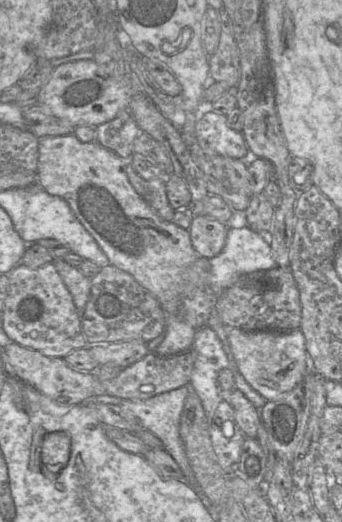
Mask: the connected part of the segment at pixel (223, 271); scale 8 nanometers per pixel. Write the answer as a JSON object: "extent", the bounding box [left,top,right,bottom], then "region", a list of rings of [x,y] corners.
{"extent":[208,226,278,297],"region":[[[248,226],[238,229],[229,228],[223,250],[217,256],[208,259],[211,266],[210,287],[216,297],[245,274],[278,267],[267,234],[257,233]]]}

